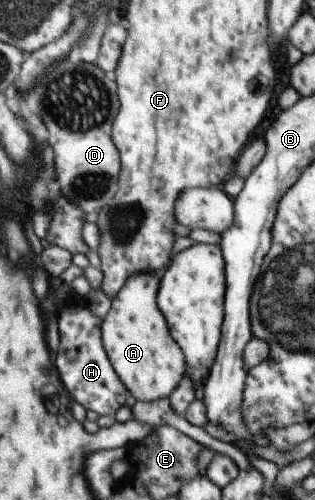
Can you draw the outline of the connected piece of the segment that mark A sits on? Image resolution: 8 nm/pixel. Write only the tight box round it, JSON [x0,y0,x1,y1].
[102,271,187,400]

